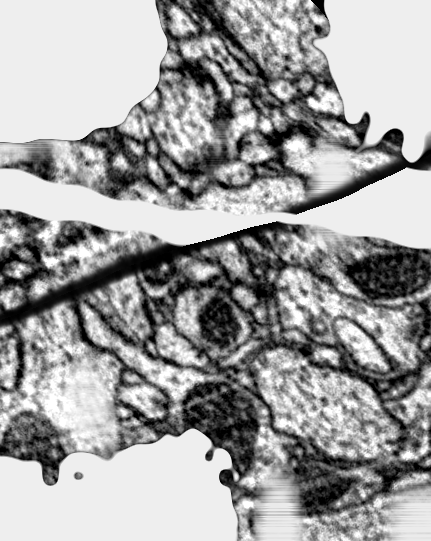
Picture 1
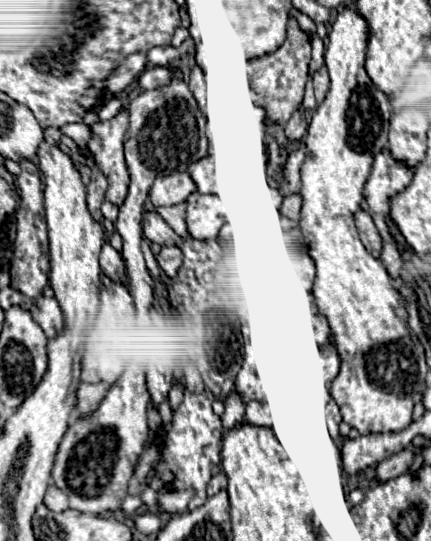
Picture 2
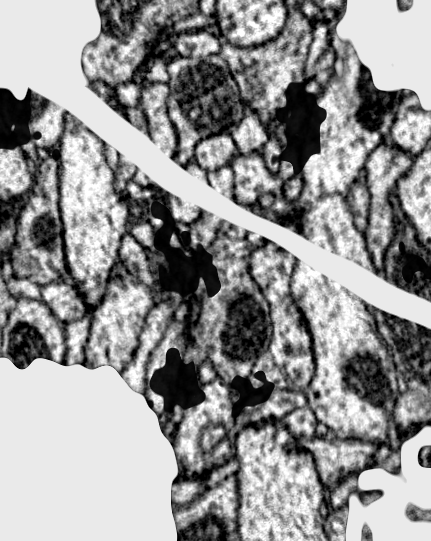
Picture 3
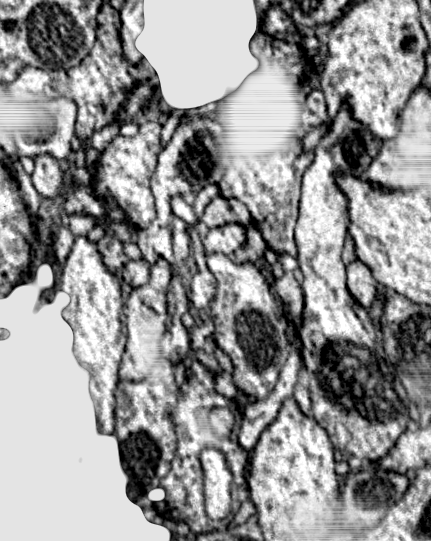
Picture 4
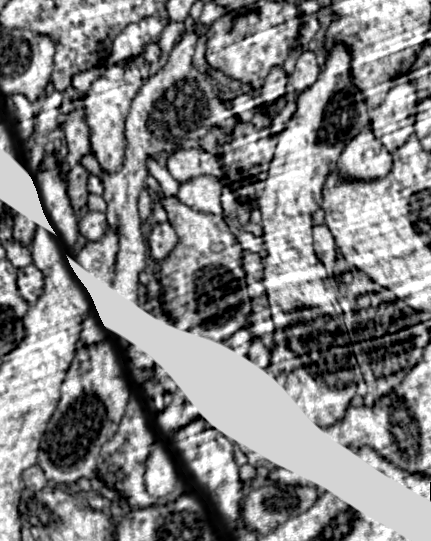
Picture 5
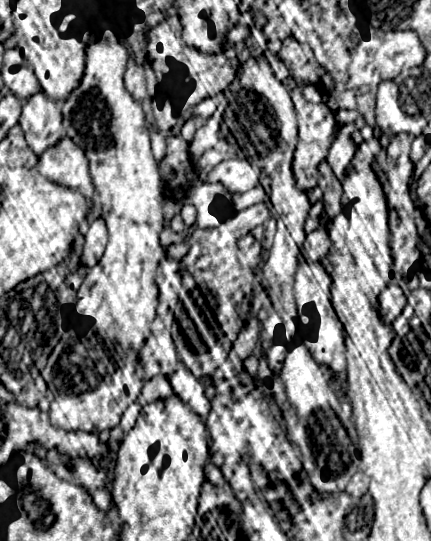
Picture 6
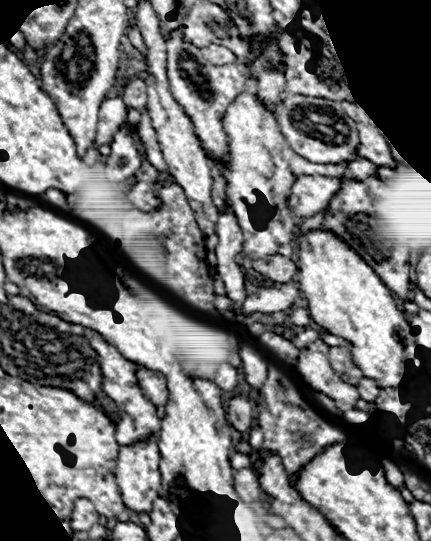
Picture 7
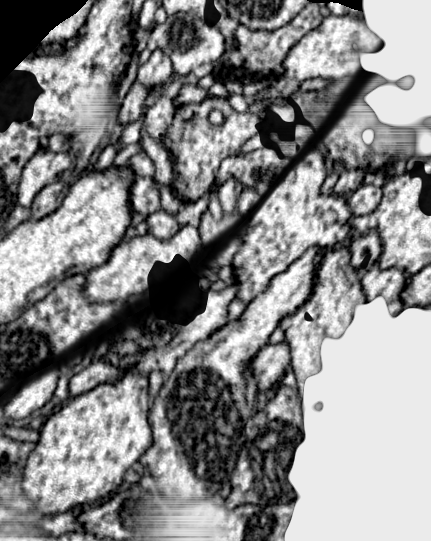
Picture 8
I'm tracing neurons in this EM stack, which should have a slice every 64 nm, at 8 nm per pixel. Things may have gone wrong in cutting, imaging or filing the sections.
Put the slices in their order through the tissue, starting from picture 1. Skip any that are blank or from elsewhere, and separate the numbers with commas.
1, 8, 4, 5, 6, 2, 3, 7

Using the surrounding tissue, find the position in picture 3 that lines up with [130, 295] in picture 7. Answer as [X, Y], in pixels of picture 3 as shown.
[316, 303]

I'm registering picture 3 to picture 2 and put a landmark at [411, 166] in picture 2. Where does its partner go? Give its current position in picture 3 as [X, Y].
[417, 144]

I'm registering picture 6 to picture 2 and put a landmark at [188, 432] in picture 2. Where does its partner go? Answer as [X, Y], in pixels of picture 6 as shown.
[243, 421]

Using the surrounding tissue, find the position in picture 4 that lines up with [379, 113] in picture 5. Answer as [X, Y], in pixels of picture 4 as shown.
[396, 138]

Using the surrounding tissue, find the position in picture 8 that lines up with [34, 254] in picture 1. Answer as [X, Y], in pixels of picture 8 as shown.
[334, 166]

